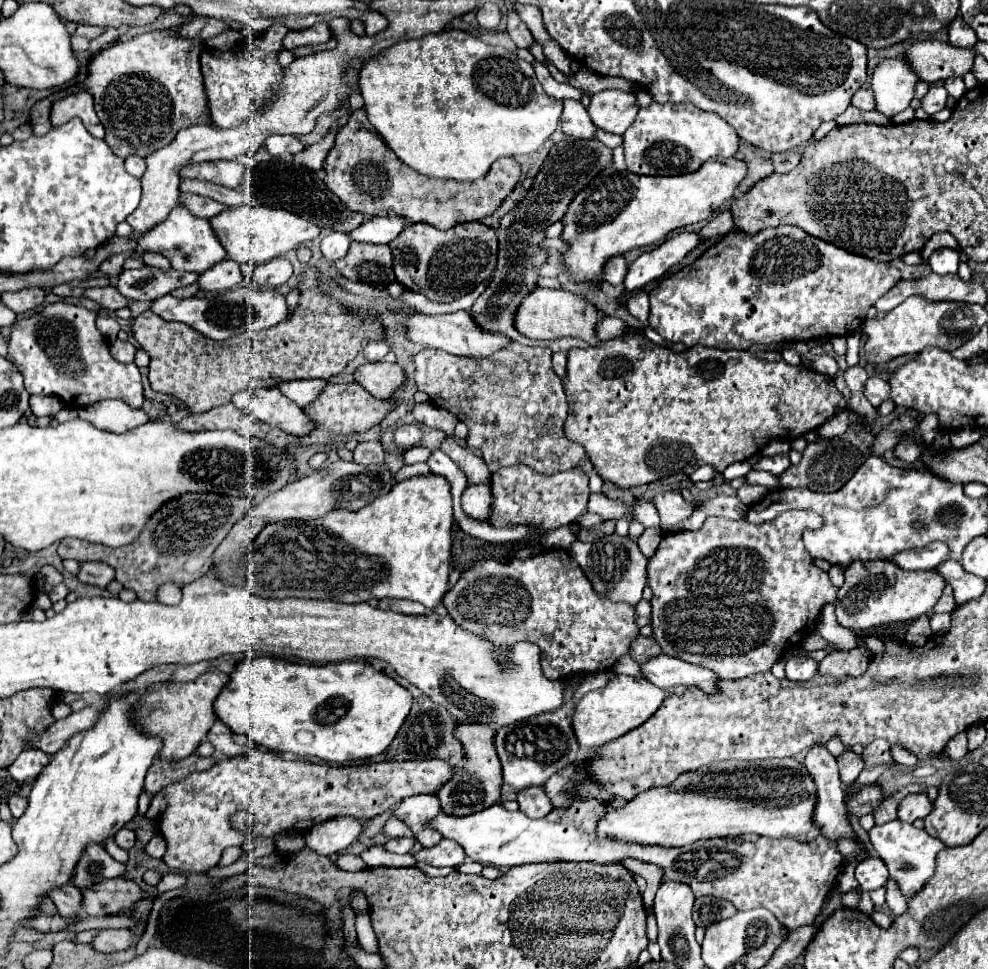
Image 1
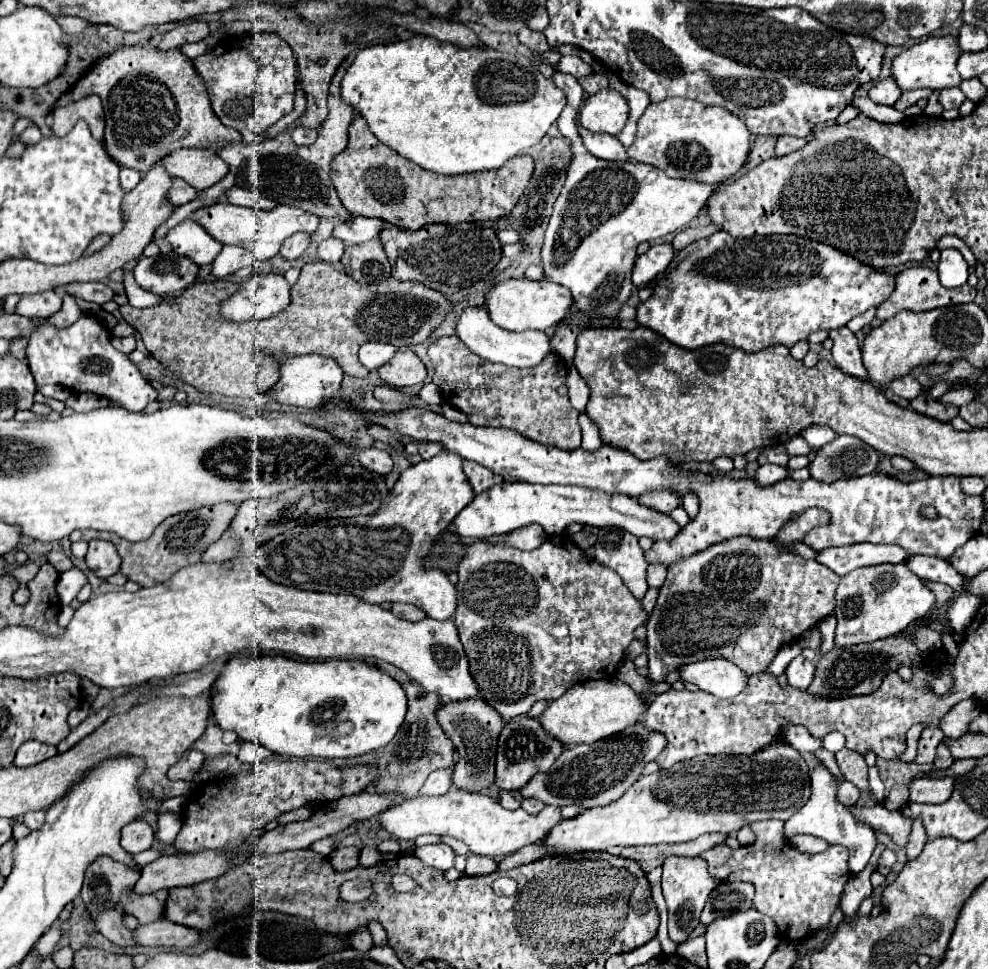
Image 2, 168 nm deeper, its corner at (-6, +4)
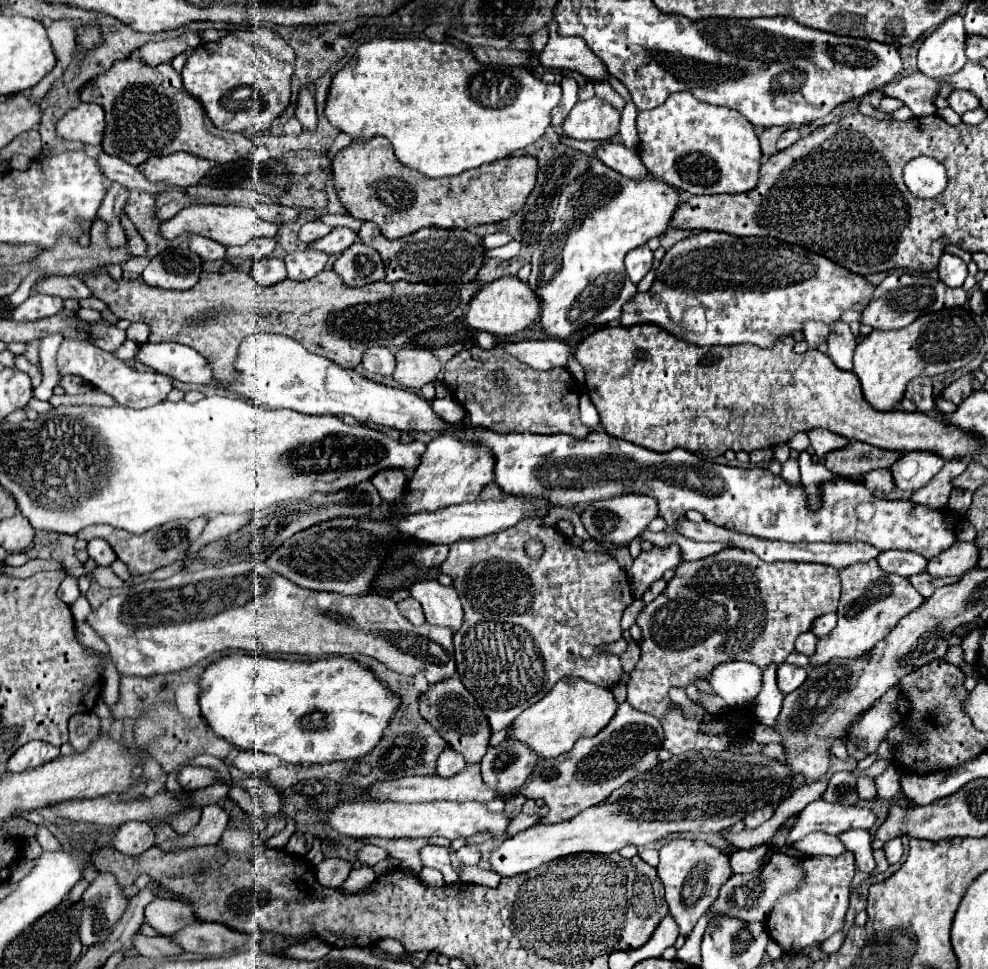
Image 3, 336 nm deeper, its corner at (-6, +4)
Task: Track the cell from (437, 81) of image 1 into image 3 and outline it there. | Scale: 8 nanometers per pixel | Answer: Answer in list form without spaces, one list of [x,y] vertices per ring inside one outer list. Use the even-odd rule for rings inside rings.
[[[408,38],[408,40],[370,40],[366,44],[362,44],[356,54],[352,56],[352,60],[334,76],[330,92],[328,92],[328,102],[326,102],[326,118],[332,122],[332,126],[336,126],[338,130],[346,132],[352,136],[352,140],[368,140],[372,136],[384,136],[390,140],[396,158],[422,172],[424,176],[430,178],[442,178],[442,176],[456,176],[462,174],[466,170],[478,168],[482,164],[490,164],[502,158],[508,158],[512,152],[522,150],[530,144],[534,144],[550,126],[550,112],[552,108],[556,108],[562,100],[562,88],[560,84],[548,84],[544,82],[540,76],[534,76],[534,72],[530,72],[528,68],[518,68],[512,64],[480,64],[476,62],[476,58],[462,50],[456,48],[452,44],[436,44],[432,40],[426,38]]]

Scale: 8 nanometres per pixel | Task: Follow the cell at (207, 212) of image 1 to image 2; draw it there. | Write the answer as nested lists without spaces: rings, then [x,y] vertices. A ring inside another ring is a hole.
[[[172,178],[172,188],[170,188],[170,192],[168,192],[168,200],[170,200],[174,206],[186,204],[186,202],[190,202],[190,200],[194,200],[194,198],[196,198],[196,190],[194,190],[190,184],[186,184],[186,182],[180,180],[180,178]]]

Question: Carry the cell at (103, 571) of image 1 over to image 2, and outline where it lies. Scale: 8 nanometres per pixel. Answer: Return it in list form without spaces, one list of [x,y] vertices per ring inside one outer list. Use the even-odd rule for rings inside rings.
[[[92,540],[86,554],[86,564],[98,578],[108,578],[118,572],[120,556],[110,542]]]

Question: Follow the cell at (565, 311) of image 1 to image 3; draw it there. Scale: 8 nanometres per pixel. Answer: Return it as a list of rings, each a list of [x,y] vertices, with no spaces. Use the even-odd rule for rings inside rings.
[[[500,278],[490,284],[484,284],[472,298],[466,314],[466,322],[482,332],[490,332],[492,336],[510,336],[530,328],[542,312],[542,300],[536,292],[518,278]]]

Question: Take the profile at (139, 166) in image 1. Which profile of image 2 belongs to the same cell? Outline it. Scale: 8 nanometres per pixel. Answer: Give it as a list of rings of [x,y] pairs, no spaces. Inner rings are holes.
[[[122,168],[120,170],[120,186],[124,188],[124,192],[130,192],[132,188],[136,188],[140,178],[142,178],[142,174],[138,170],[132,170],[132,168]]]

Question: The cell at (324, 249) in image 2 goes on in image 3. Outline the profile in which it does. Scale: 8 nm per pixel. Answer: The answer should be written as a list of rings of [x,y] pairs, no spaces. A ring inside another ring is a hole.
[[[314,248],[296,250],[284,258],[286,268],[288,268],[288,278],[290,280],[308,280],[324,270],[328,258],[330,256],[326,252],[320,252]]]

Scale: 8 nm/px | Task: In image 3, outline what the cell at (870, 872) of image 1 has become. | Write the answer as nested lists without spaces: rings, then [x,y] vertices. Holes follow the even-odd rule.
[[[900,838],[886,842],[884,844],[884,852],[886,852],[888,864],[896,864],[902,858],[902,842],[900,842]]]

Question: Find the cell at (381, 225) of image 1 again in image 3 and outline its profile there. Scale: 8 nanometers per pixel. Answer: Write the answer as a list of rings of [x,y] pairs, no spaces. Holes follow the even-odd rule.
[[[336,226],[320,242],[316,240],[316,244],[310,244],[310,248],[320,248],[322,252],[328,252],[328,254],[340,254],[356,240],[358,240],[358,232],[356,230],[346,228],[346,226]]]

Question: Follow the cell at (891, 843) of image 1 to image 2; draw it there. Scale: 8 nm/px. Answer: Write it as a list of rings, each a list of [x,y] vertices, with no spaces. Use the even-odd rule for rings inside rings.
[[[878,804],[864,806],[860,810],[860,822],[864,822],[866,826],[870,826],[872,830],[890,834],[892,840],[898,846],[906,846],[910,824],[912,824],[908,818],[902,816],[902,812],[898,812],[898,810],[892,812],[892,810],[886,810],[886,808],[878,806]]]

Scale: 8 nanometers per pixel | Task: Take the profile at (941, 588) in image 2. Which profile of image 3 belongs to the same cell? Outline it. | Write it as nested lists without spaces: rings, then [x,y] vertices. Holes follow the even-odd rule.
[[[916,574],[910,578],[912,586],[924,596],[924,598],[930,598],[934,594],[936,588],[940,586],[946,586],[946,584],[954,584],[958,578],[956,576],[948,576],[948,578],[934,578],[930,574]]]

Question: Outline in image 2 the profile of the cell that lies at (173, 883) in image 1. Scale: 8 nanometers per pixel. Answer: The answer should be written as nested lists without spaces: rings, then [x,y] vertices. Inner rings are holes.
[[[130,890],[126,896],[122,896],[122,900],[118,902],[118,908],[136,916],[140,924],[148,924],[148,922],[156,922],[164,918],[166,896],[168,896],[168,890],[160,890],[148,896],[136,896]]]

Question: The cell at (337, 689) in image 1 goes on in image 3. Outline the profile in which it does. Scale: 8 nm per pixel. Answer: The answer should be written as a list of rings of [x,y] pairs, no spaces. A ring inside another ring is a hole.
[[[230,654],[206,668],[200,678],[200,688],[202,716],[216,736],[240,750],[250,748],[274,754],[292,764],[324,764],[366,756],[380,742],[384,730],[400,708],[400,696],[396,692],[388,690],[372,670],[346,656],[316,662],[290,662],[256,654]]]

